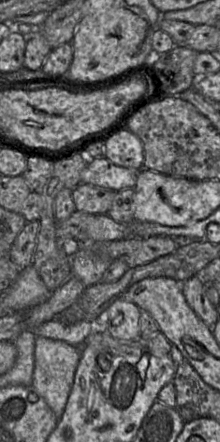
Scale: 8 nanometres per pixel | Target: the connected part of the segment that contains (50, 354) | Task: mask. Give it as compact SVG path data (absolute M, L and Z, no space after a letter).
M40 337L35 342L34 368L32 374L31 388L50 407L59 418L66 406L75 371L80 359L81 346L72 346L63 341Z

